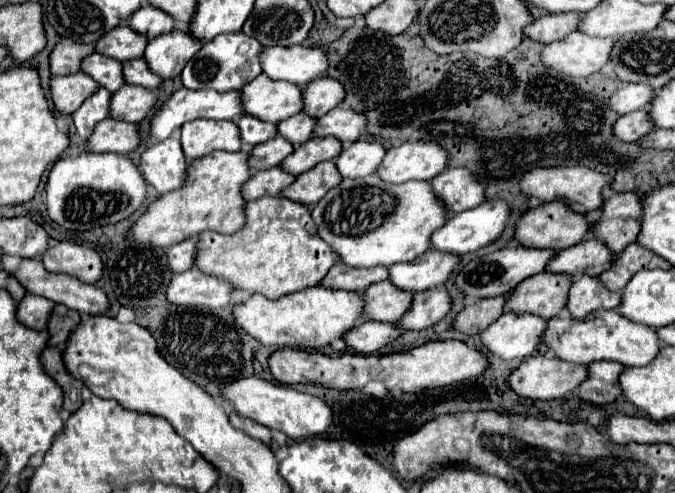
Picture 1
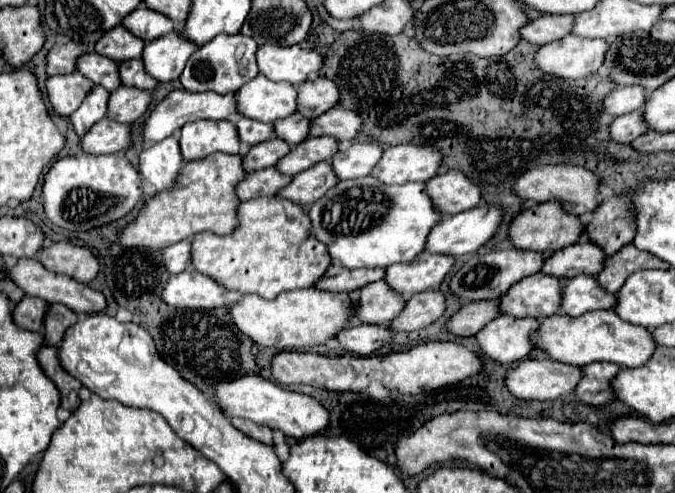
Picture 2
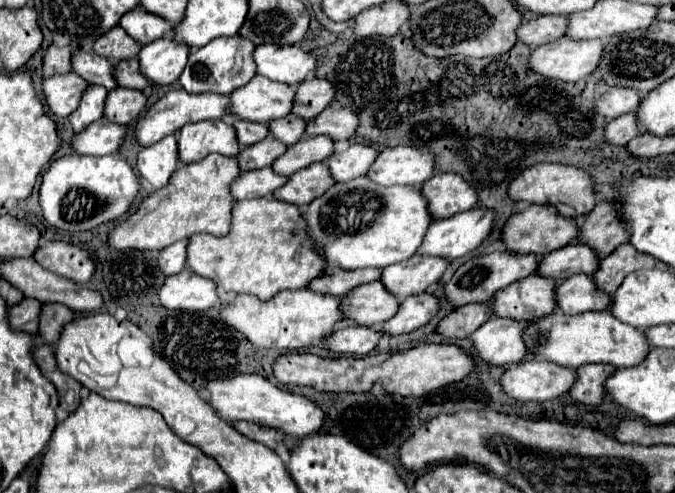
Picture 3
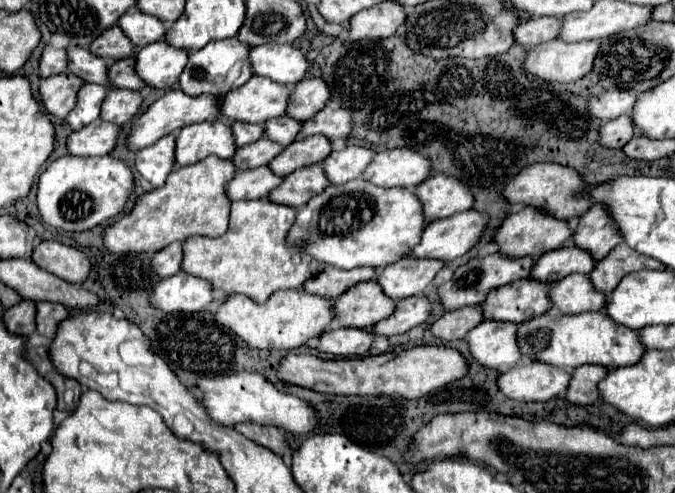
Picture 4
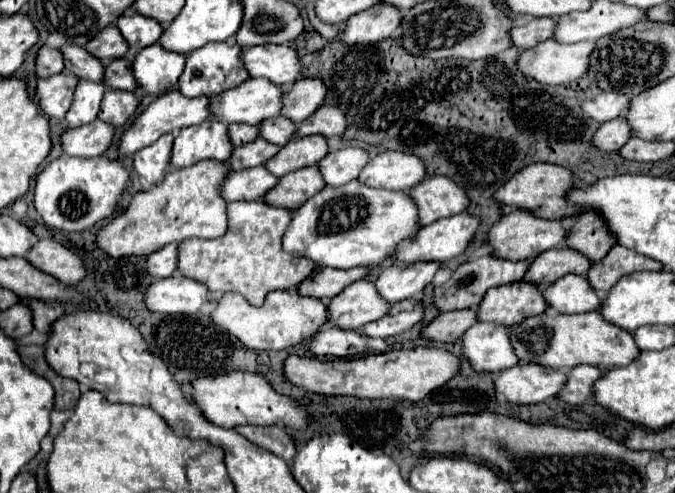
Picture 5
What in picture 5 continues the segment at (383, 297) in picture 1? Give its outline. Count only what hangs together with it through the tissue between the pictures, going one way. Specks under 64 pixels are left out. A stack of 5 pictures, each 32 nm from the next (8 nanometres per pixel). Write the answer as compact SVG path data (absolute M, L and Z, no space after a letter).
M358 280L334 296L328 304L328 326L336 326L342 330L358 330L368 322L378 320L388 314L390 304L382 300L374 288L374 282Z

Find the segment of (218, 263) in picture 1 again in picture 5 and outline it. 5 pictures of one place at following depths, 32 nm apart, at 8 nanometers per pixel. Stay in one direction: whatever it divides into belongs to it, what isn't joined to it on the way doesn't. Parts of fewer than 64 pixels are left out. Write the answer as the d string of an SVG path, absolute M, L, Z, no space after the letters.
M230 202L228 210L228 230L222 238L216 240L200 240L200 238L188 238L178 244L178 272L182 276L188 276L192 280L202 280L202 284L210 292L238 292L242 294L250 304L260 306L264 302L264 296L272 290L288 290L300 284L316 266L300 256L290 256L282 250L280 240L282 234L290 222L292 212L284 208L272 208L264 202Z

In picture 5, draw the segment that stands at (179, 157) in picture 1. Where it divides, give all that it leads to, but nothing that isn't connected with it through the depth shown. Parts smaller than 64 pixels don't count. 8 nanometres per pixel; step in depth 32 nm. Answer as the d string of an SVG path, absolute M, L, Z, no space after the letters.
M164 134L154 144L146 146L134 154L134 170L142 178L146 178L150 184L160 182L164 178L166 170L170 168L168 162L170 162L172 142L174 142L174 136Z

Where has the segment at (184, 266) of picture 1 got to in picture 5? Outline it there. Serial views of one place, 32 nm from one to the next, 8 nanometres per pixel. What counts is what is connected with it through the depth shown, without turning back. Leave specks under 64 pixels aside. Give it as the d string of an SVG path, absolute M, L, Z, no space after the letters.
M176 242L150 254L146 260L146 272L154 278L168 278L176 270Z

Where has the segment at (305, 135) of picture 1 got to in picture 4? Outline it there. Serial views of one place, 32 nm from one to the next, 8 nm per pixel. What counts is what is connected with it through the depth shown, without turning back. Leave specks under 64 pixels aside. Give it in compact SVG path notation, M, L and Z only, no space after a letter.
M278 116L276 120L268 120L264 124L264 136L270 140L276 140L278 144L288 146L300 132L300 122L292 120L290 116Z

